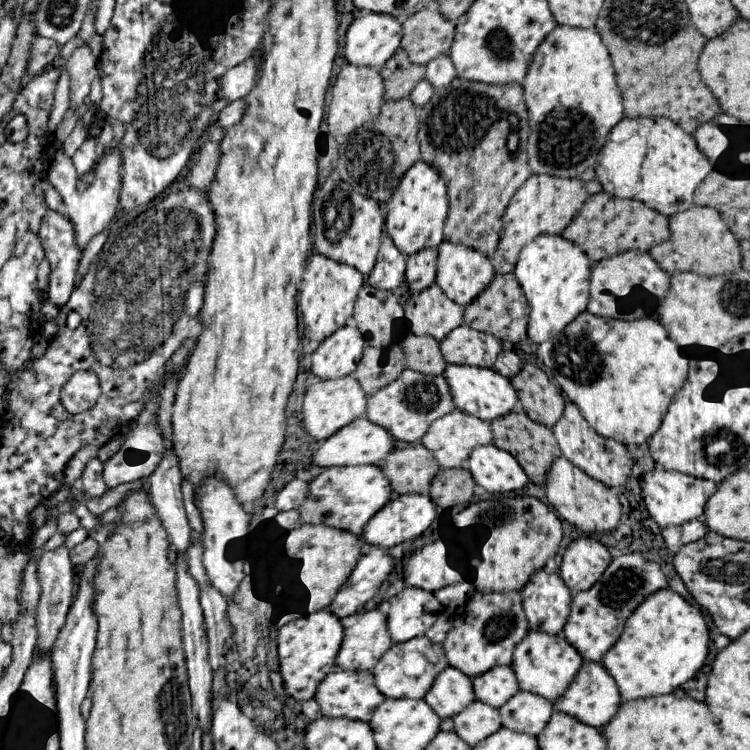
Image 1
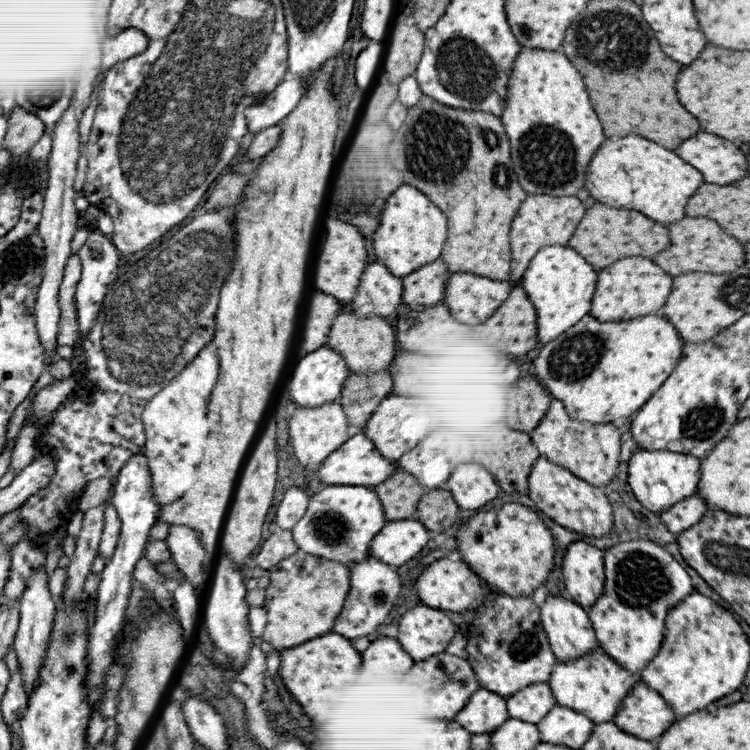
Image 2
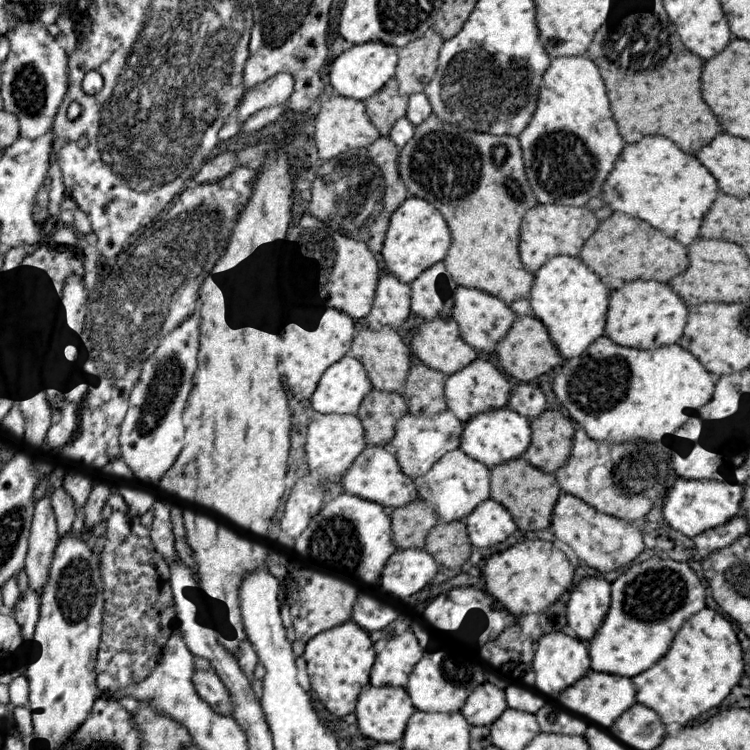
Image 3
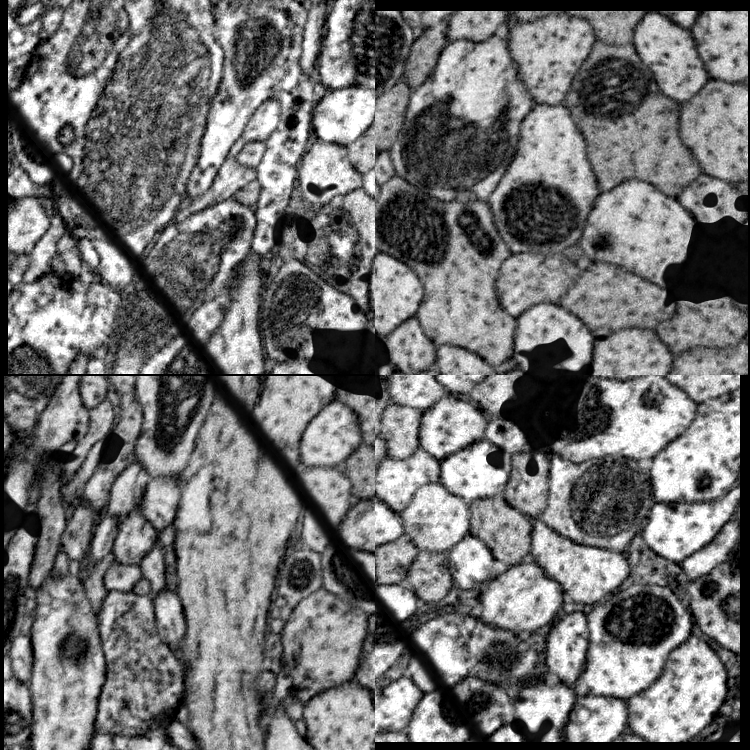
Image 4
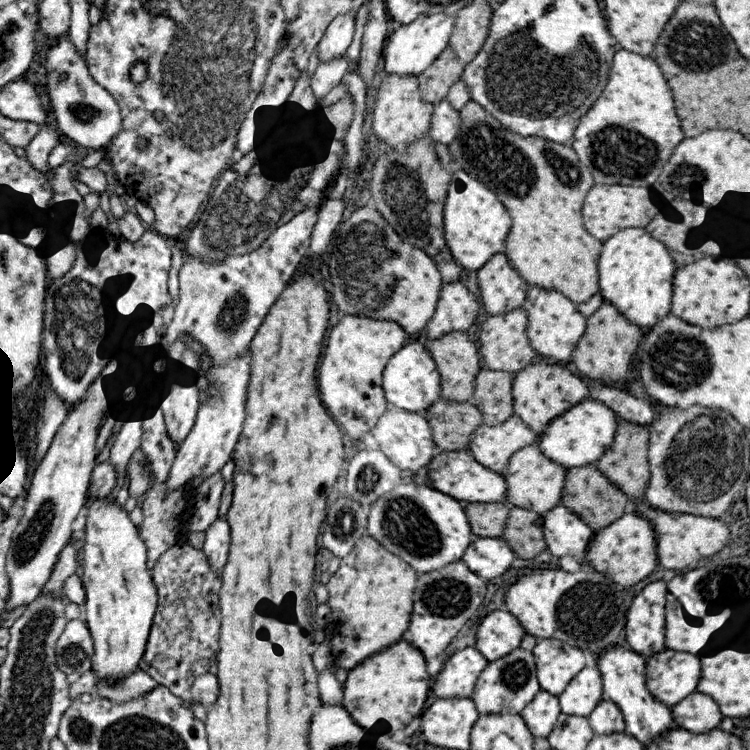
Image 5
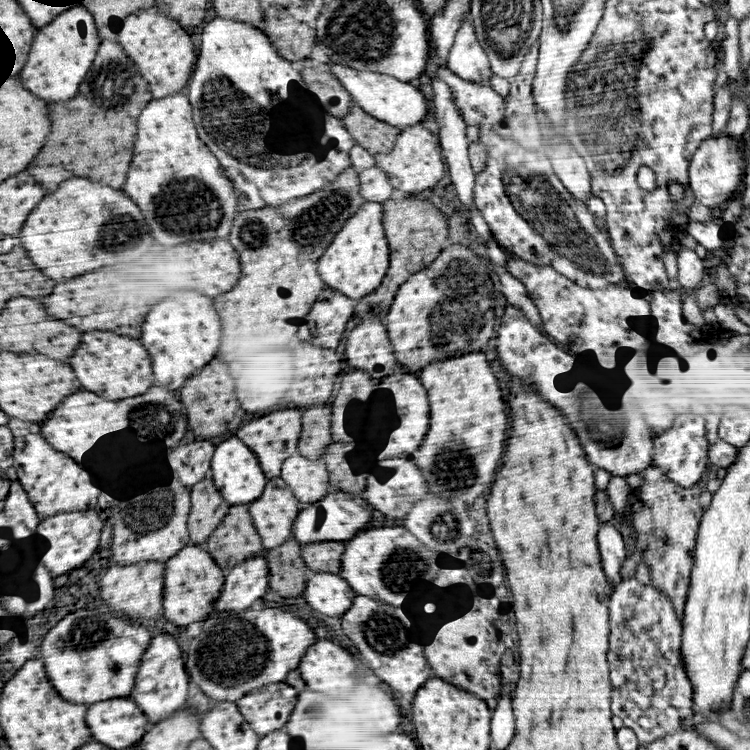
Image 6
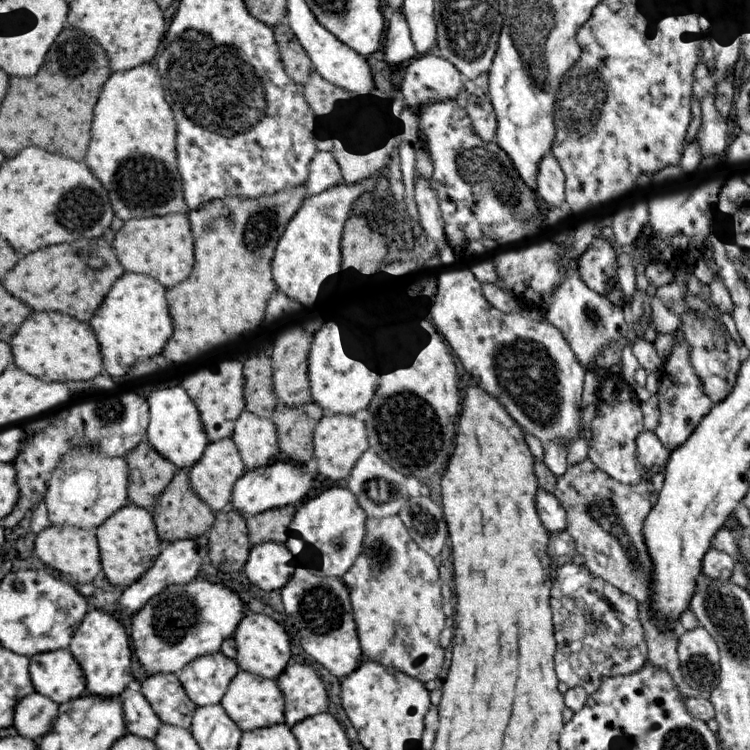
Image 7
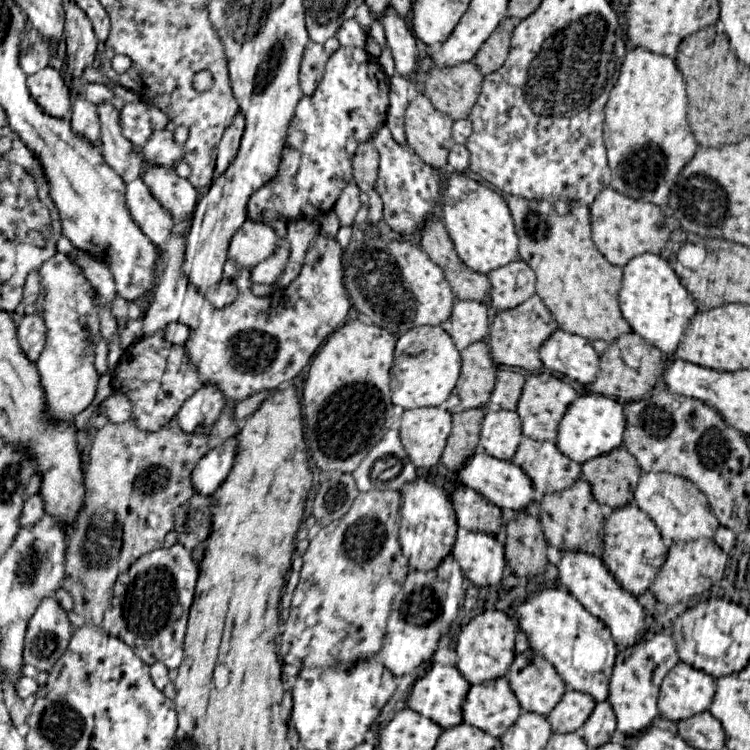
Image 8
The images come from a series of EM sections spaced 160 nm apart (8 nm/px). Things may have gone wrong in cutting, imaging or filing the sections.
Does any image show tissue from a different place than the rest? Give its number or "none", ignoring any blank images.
none

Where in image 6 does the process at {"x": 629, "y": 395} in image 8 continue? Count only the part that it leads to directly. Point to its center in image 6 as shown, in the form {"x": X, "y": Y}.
{"x": 212, "y": 408}

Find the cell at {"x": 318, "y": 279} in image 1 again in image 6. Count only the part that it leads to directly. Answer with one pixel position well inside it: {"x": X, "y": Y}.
{"x": 460, "y": 452}

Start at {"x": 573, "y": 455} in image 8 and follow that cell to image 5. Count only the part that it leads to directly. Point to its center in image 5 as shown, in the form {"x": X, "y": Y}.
{"x": 576, "y": 439}

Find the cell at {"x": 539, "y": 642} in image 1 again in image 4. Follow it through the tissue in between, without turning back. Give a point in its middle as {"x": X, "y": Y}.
{"x": 595, "y": 721}

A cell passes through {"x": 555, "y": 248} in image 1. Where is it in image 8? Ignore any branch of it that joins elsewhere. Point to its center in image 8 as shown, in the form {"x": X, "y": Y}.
{"x": 654, "y": 302}

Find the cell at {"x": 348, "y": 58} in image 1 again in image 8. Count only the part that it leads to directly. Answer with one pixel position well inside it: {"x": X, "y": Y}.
{"x": 488, "y": 7}

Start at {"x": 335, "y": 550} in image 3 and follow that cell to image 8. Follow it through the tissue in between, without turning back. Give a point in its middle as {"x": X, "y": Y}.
{"x": 427, "y": 529}

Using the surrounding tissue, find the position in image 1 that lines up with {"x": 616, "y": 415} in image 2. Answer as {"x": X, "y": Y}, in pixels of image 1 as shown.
{"x": 640, "y": 435}

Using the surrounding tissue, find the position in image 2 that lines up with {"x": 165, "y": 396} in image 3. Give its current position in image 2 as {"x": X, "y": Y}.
{"x": 190, "y": 393}

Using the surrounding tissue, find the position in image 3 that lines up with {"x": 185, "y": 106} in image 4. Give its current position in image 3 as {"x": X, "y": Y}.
{"x": 216, "y": 52}

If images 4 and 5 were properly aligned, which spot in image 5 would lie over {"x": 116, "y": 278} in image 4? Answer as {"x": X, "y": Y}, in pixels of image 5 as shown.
{"x": 156, "y": 232}

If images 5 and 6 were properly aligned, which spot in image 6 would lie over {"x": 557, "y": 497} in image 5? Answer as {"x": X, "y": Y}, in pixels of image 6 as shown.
{"x": 267, "y": 529}

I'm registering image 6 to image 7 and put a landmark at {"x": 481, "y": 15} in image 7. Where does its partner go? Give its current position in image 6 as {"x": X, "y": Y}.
{"x": 521, "y": 27}

